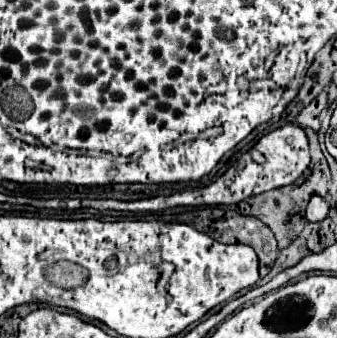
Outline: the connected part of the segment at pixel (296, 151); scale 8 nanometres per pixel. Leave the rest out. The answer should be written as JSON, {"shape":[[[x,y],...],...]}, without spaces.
{"shape":[[[286,124],[278,130],[268,132],[258,140],[254,148],[250,148],[246,154],[242,154],[214,184],[194,190],[176,192],[170,196],[164,196],[162,202],[166,206],[210,206],[210,204],[236,204],[248,196],[262,194],[274,188],[282,188],[292,184],[310,164],[310,152],[308,152],[308,138],[300,126]]]}

